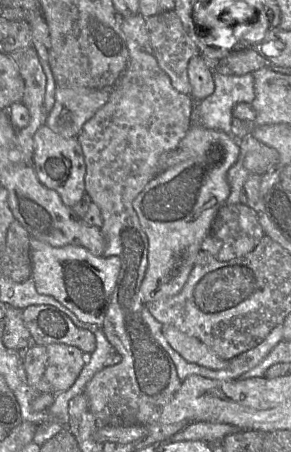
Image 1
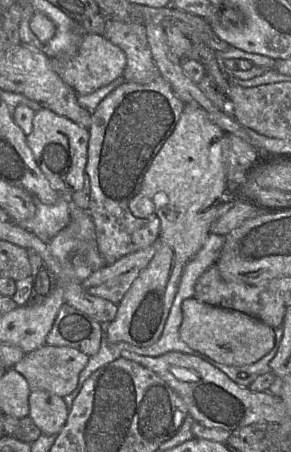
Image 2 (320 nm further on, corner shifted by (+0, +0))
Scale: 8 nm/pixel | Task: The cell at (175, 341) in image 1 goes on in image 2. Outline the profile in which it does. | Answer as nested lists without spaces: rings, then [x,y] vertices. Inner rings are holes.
[[[187,298],[182,303],[180,338],[191,349],[213,361],[228,366],[244,366],[257,362],[275,345],[275,330],[261,320],[237,310],[212,306]]]

